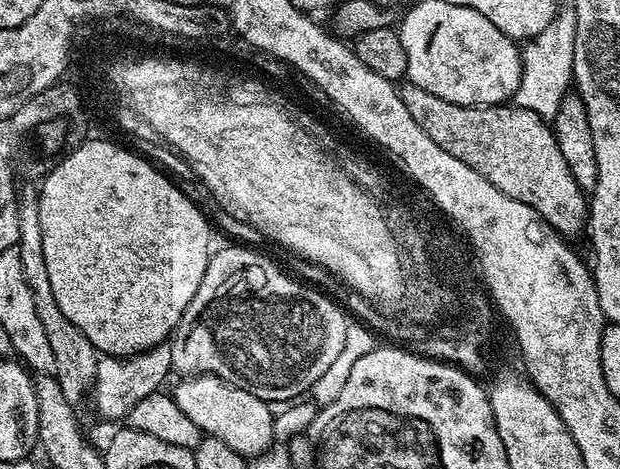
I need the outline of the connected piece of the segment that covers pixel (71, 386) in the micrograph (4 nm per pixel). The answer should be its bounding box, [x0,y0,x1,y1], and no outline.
[19,190,101,405]

